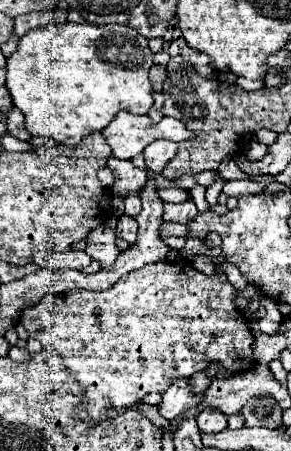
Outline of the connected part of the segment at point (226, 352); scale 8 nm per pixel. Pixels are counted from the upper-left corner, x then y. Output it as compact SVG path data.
M162 260L162 262L154 262L154 264L148 264L146 268L140 268L140 270L134 270L130 274L126 274L120 282L116 282L112 288L108 288L106 292L88 292L88 290L68 290L64 294L48 294L44 296L42 300L34 302L32 306L24 308L22 314L20 314L20 322L24 322L24 328L26 332L30 334L30 338L40 338L40 342L44 346L52 346L64 360L66 368L74 374L74 378L78 380L80 386L86 388L86 402L78 406L78 416L82 420L88 420L88 422L98 422L98 420L106 420L106 410L110 408L126 408L126 406L132 406L136 402L140 402L148 392L166 392L166 388L178 380L178 378L190 378L194 372L198 370L206 370L210 362L218 360L222 364L224 370L230 370L230 374L242 374L246 370L250 370L254 366L254 356L252 356L252 344L254 344L254 336L252 336L252 330L248 326L248 322L242 318L240 310L234 306L234 288L230 282L226 280L218 280L218 278L226 278L222 272L218 274L212 274L212 276L206 276L198 270L194 270L192 266L176 260L176 262L168 262L168 260Z

